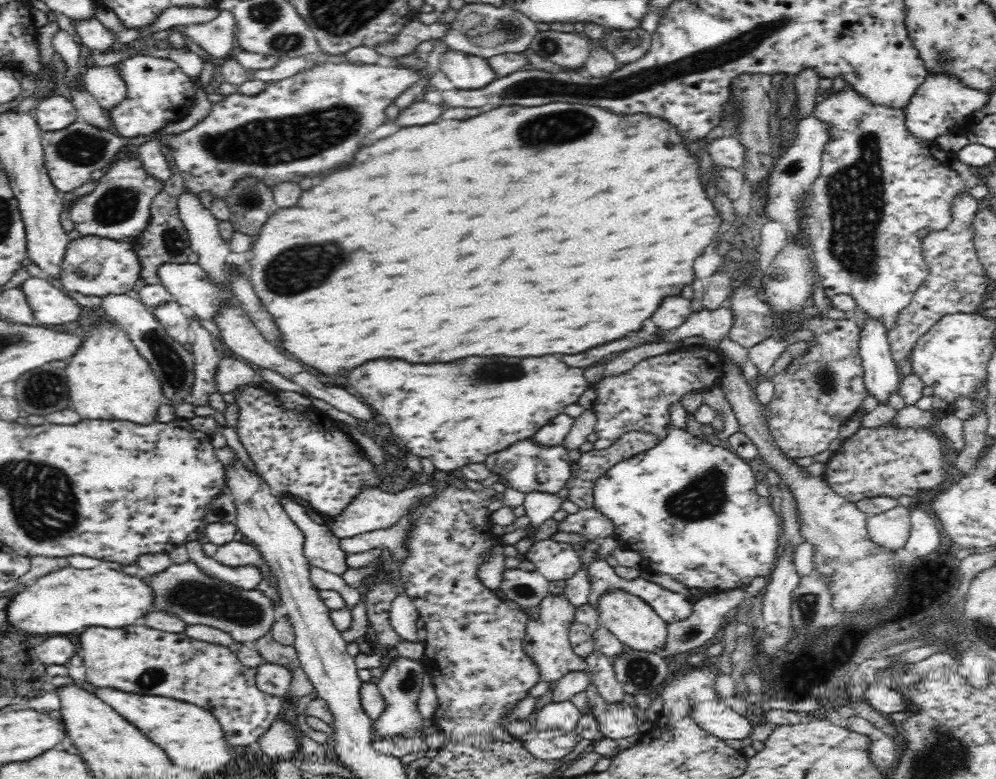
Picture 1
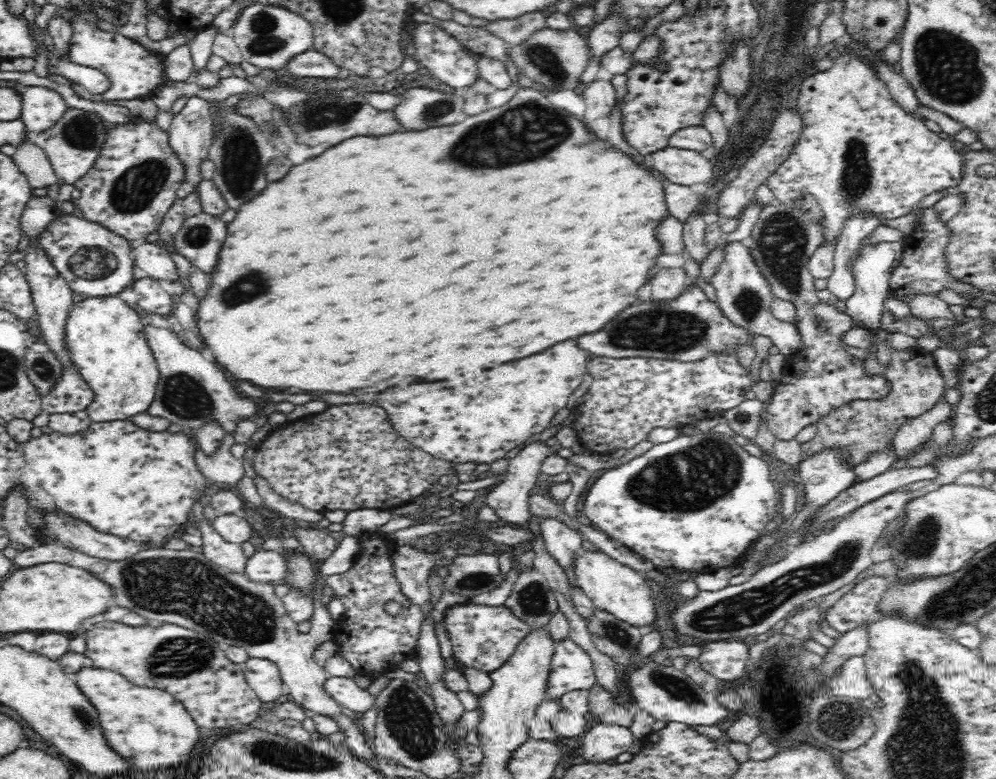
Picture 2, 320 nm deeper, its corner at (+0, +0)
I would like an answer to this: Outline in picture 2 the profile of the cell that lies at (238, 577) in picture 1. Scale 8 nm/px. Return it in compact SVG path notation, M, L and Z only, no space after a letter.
M280 551L255 552L247 560L245 574L251 581L277 584L289 573L287 558Z

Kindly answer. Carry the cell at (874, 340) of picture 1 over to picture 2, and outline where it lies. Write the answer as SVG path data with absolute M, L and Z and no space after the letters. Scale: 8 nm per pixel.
M862 242L858 248L858 257L853 261L853 278L855 279L854 296L846 300L845 311L853 318L853 323L862 329L876 331L881 329L882 313L885 312L884 302L889 294L890 278L894 270L900 266L904 246L902 242L877 243Z

